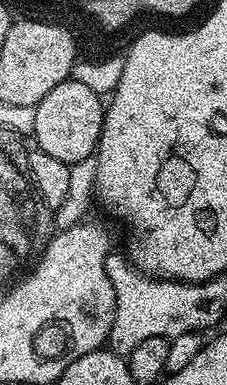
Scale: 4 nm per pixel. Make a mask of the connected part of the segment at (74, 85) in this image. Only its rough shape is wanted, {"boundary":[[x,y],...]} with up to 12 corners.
{"boundary":[[73,78],[34,105],[33,143],[65,164],[98,151],[104,100]]}

